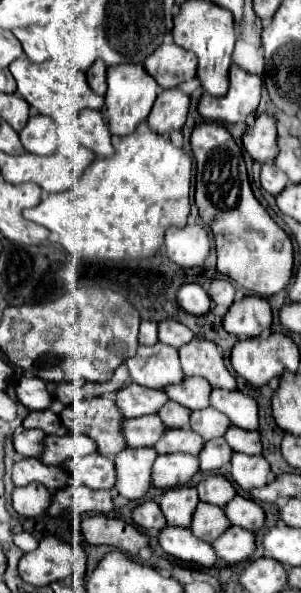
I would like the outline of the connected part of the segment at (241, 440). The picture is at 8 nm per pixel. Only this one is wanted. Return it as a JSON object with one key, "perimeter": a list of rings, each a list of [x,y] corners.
{"perimeter":[[[229,426],[223,438],[229,442],[229,446],[231,446],[235,452],[261,454],[259,432],[249,432],[249,430],[241,430],[241,428],[237,428],[237,426]]]}

